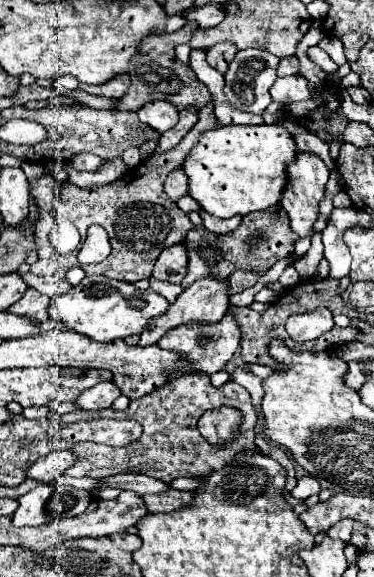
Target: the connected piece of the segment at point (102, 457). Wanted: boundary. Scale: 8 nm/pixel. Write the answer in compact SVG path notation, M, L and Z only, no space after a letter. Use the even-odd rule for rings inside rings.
M180 376L170 380L166 386L138 398L130 400L130 406L122 412L116 412L112 408L106 410L76 410L72 414L60 416L60 424L72 424L78 420L94 420L94 418L114 418L114 420L136 420L142 424L142 436L134 440L132 444L124 448L106 446L106 444L94 444L94 442L80 442L72 450L78 454L78 462L64 472L64 476L90 476L90 478L108 478L114 474L146 474L152 478L158 478L166 484L180 476L190 478L204 478L206 474L220 470L222 466L228 466L234 460L234 454L250 452L258 454L260 448L254 444L256 434L256 412L250 404L250 394L246 388L242 388L236 382L226 382L224 386L216 388L210 384L208 376ZM220 406L232 406L242 410L244 424L242 424L242 436L234 440L228 448L212 448L198 432L196 424L200 416L206 410L220 408Z

